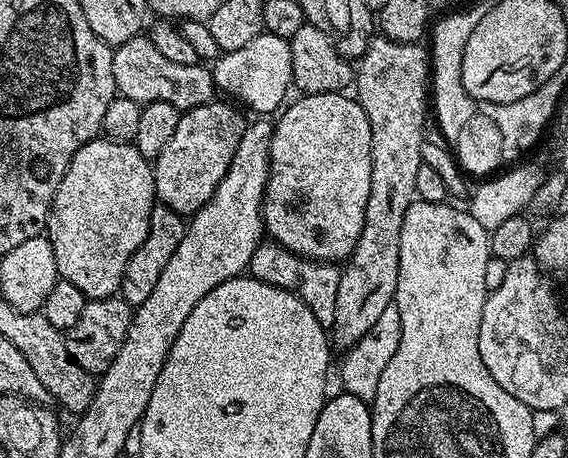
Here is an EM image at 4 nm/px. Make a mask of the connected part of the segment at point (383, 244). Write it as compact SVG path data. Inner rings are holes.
M385 37L371 39L368 49L356 63L356 98L368 117L368 125L372 129L372 189L368 189L368 209L364 209L364 229L360 229L360 241L356 241L356 249L352 249L350 258L345 260L341 268L340 290L336 293L336 321L332 328L332 343L335 348L349 349L376 325L376 321L383 315L384 309L391 307L396 293L396 281L400 277L400 229L404 225L404 213L408 213L408 205L416 202L416 173L422 166L421 149L424 144L422 130L426 127L426 113L428 117L428 80L431 78L431 59L427 48L422 43L397 43Z

